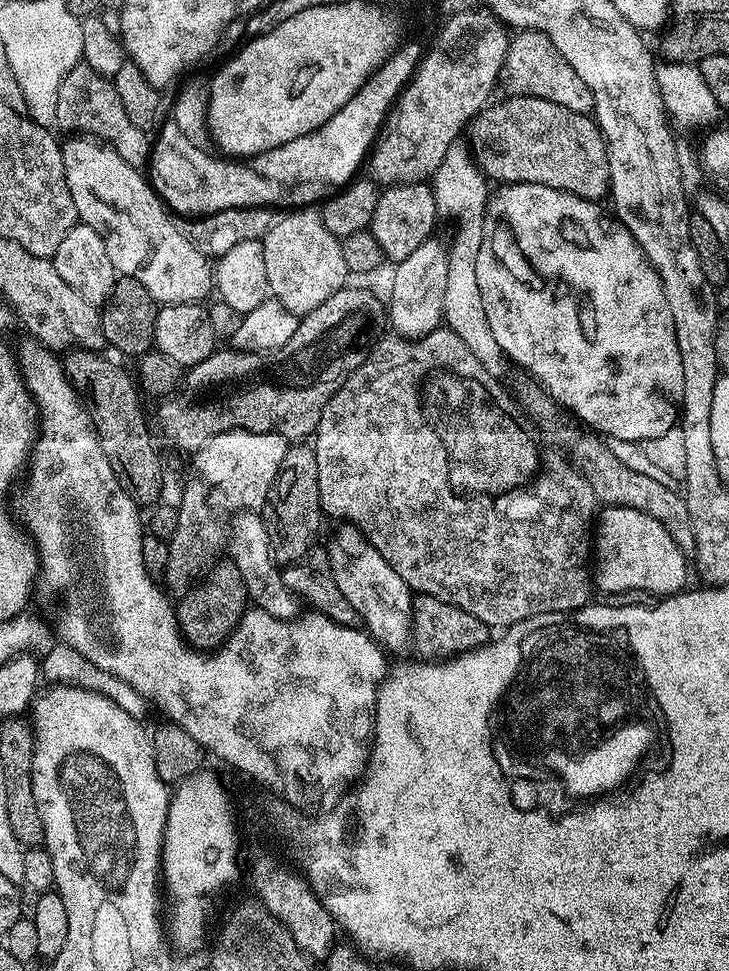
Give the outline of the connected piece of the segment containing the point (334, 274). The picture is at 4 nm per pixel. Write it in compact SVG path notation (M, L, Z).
M304 208L301 212L288 212L281 215L270 226L270 230L262 237L266 264L266 282L269 293L286 310L290 310L297 318L305 316L310 310L318 310L326 298L330 298L338 289L349 283L350 273L346 266L346 258L342 254L342 243L322 222L319 211Z

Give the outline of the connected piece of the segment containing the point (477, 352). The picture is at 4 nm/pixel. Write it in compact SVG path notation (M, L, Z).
M456 144L448 151L446 158L442 158L442 166L438 166L430 183L436 196L437 213L441 217L458 216L461 228L456 236L456 244L451 245L448 257L443 323L454 334L458 334L458 338L462 338L466 346L470 346L470 354L478 358L486 374L490 374L495 380L503 381L508 368L510 369L510 361L498 346L498 342L494 342L494 334L490 334L490 322L486 322L486 306L482 306L482 293L478 290L476 269L478 250L484 241L484 217L490 199L489 181L476 167L465 149Z

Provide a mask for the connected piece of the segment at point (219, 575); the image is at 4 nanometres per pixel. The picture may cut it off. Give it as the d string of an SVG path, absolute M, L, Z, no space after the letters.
M231 562L224 563L221 563L219 567L207 577L207 580L209 580L206 584L201 583L199 587L186 598L189 599L181 605L179 604L176 608L176 619L180 625L181 633L185 641L187 641L193 649L219 649L221 645L227 643L228 637L231 636L236 627L240 625L240 620L250 607L246 582L242 582L242 574L238 574L235 564Z

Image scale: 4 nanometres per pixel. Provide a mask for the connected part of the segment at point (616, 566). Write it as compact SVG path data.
M617 504L599 513L594 524L594 584L599 591L651 592L653 597L667 598L687 585L688 564L690 568L689 557L670 538L666 526L650 514Z

